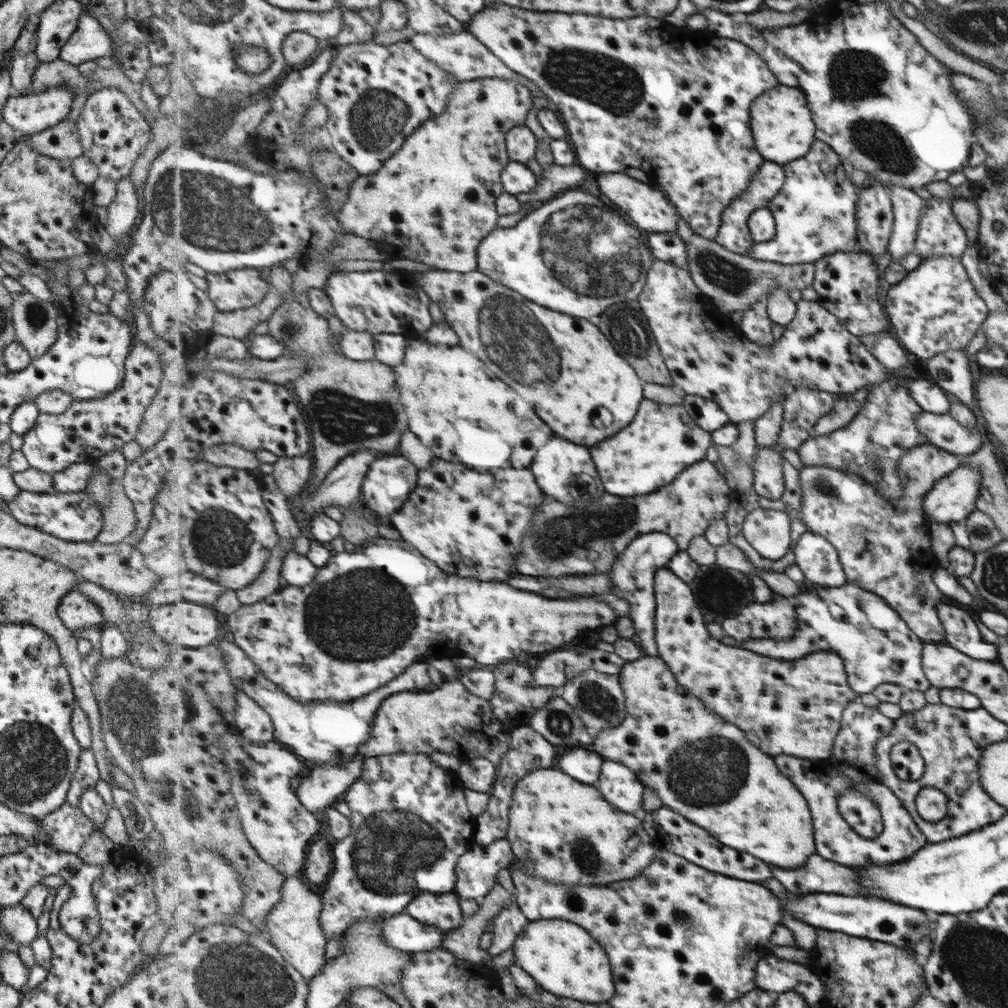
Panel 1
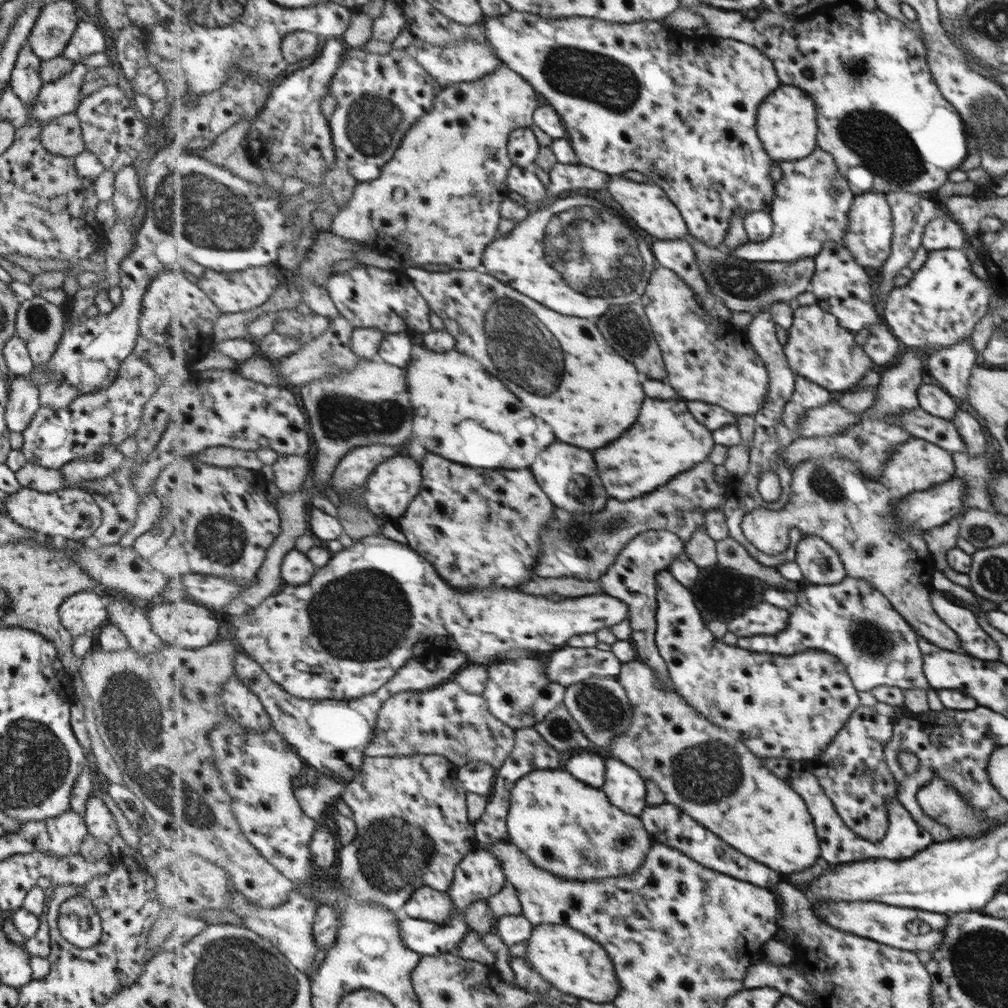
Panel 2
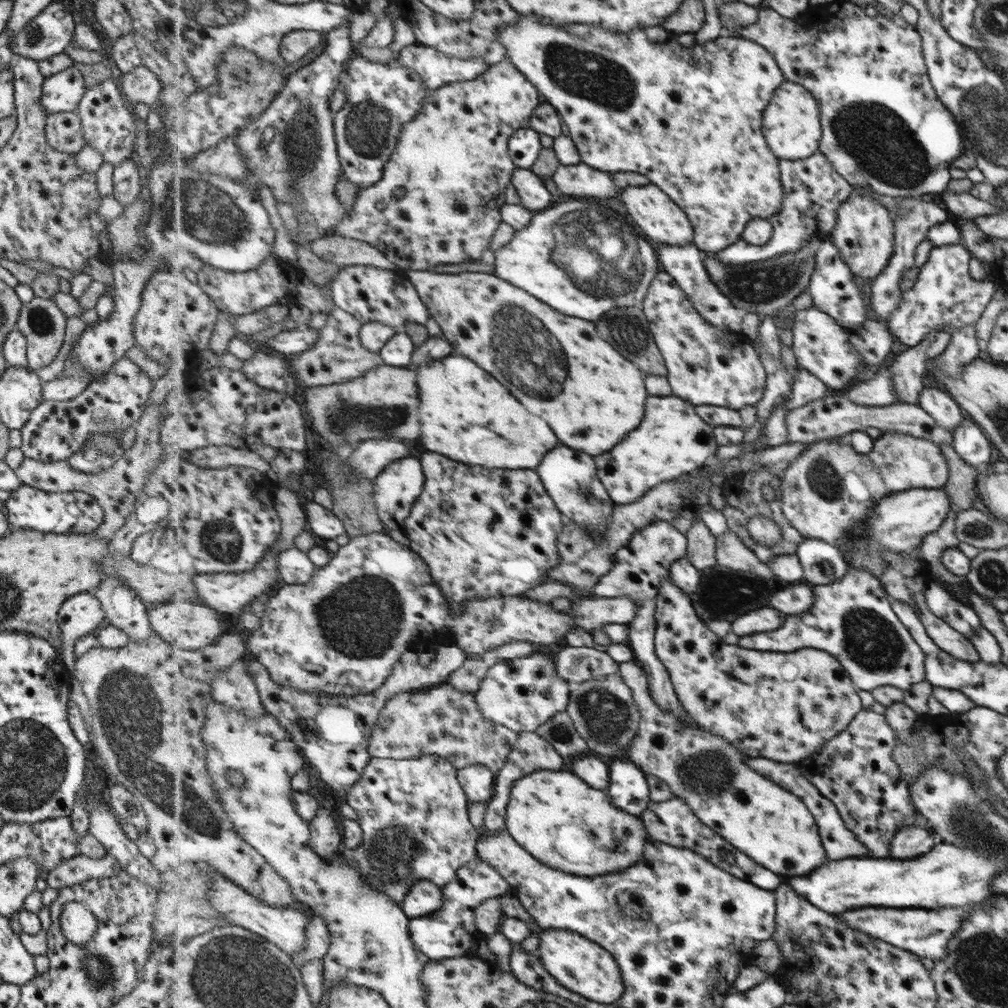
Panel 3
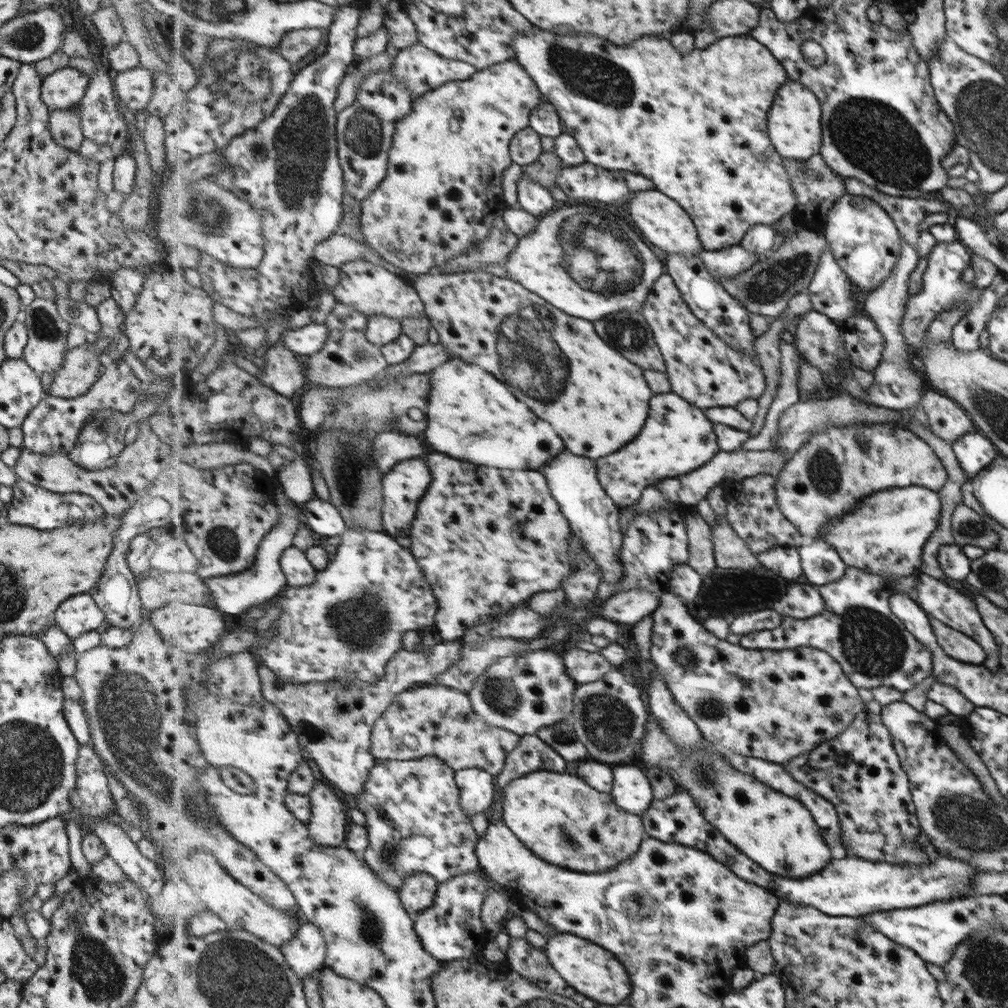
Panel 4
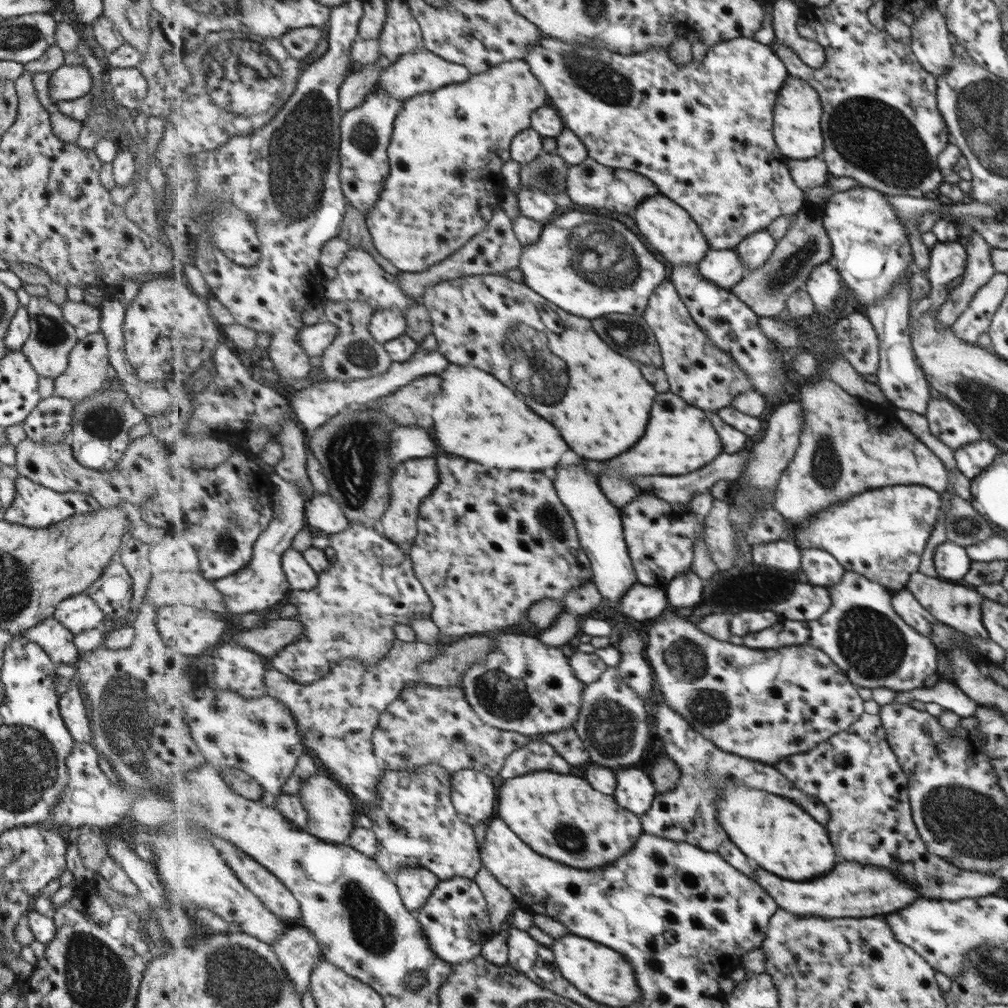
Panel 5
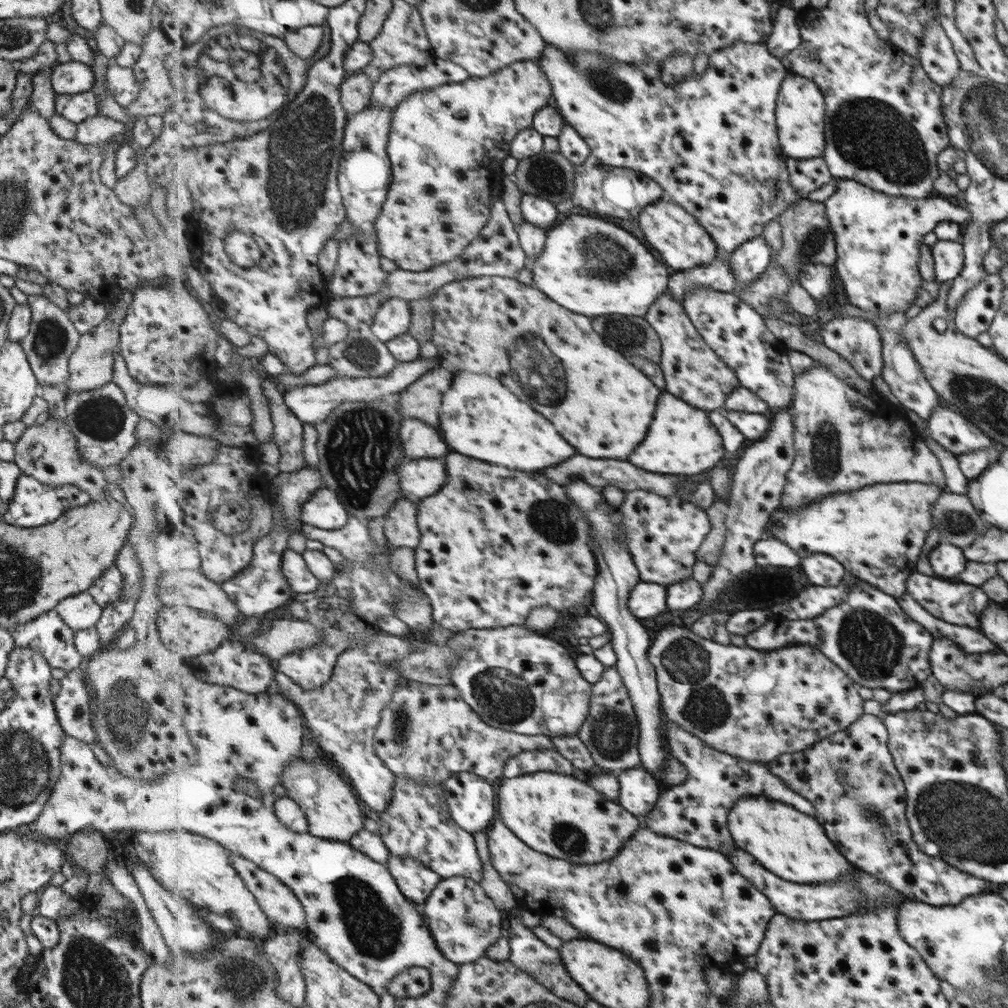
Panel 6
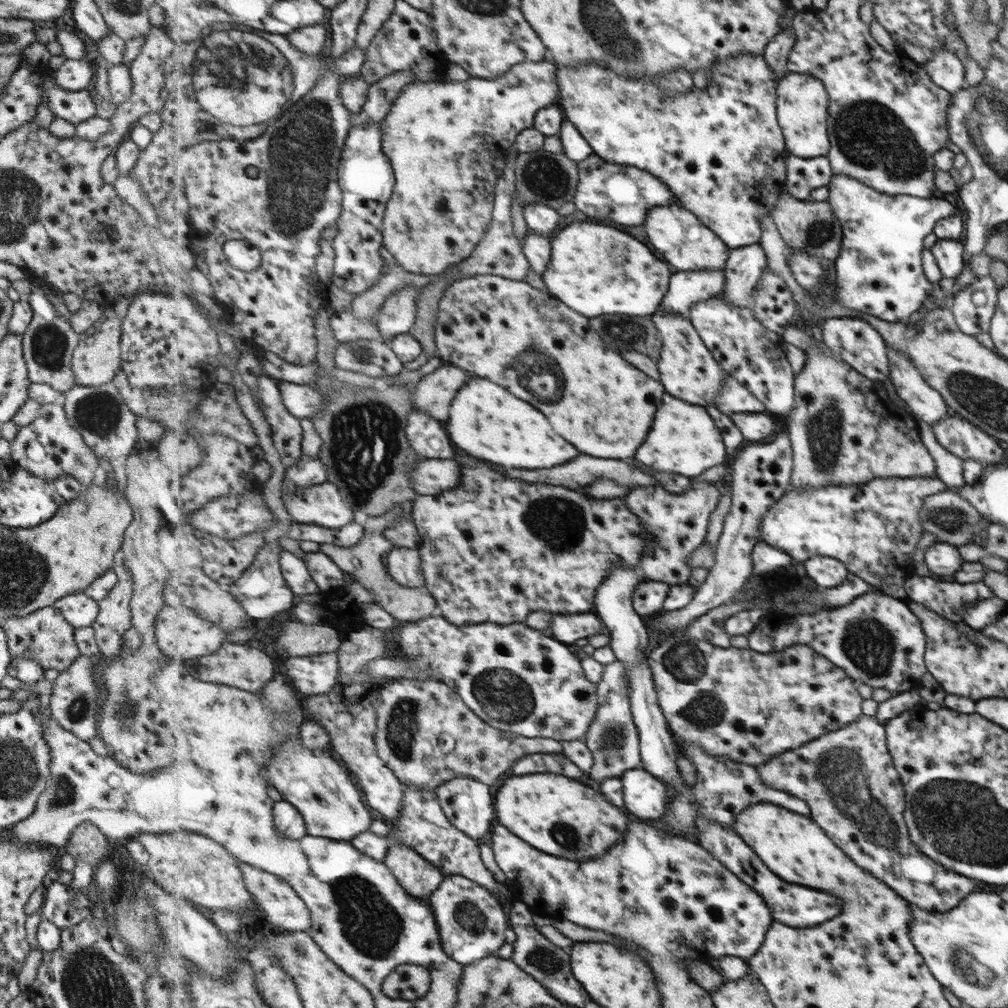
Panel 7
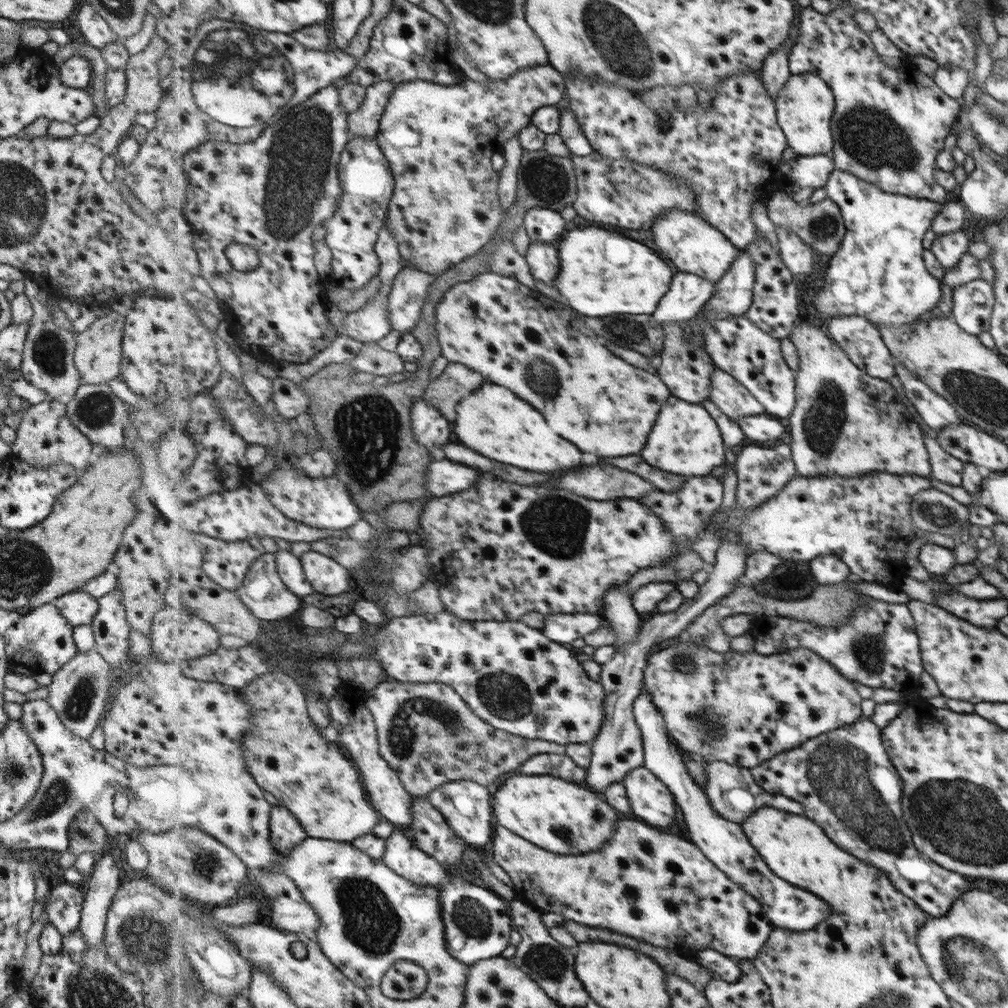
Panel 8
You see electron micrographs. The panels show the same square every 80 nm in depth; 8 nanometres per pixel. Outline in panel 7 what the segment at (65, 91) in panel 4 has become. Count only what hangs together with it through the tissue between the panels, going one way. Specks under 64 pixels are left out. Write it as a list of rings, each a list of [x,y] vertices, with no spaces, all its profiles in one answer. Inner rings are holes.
[[[66,59],[53,71],[53,82],[57,88],[67,92],[85,90],[91,82],[91,61],[89,59]]]

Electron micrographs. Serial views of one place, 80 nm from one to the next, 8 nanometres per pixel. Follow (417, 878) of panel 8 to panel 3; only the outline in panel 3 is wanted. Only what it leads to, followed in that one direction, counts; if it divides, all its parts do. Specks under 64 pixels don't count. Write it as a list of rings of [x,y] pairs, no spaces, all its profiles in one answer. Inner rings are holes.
[[[423,879],[412,886],[406,896],[403,908],[411,920],[421,915],[432,915],[444,906],[444,893],[432,880]]]

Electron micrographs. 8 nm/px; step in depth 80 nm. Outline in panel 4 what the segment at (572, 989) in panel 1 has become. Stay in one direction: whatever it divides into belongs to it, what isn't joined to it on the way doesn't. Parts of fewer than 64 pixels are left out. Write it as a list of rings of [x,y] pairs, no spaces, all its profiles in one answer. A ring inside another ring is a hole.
[[[557,933],[548,939],[545,952],[549,955],[551,964],[559,976],[579,990],[581,994],[601,1002],[601,1004],[626,1004],[629,996],[633,993],[631,978],[626,966],[619,960],[618,956],[600,944],[587,940],[585,937],[571,933]]]

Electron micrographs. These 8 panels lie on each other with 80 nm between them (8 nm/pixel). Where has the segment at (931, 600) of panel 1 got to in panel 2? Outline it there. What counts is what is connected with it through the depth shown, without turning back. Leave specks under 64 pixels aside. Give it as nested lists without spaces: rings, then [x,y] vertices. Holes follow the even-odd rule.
[[[909,437],[892,448],[878,477],[865,476],[853,461],[837,455],[803,461],[792,473],[793,496],[783,510],[758,509],[745,516],[745,536],[750,543],[776,555],[787,550],[794,529],[825,539],[837,549],[847,578],[868,580],[915,629],[919,639],[946,652],[966,654],[957,636],[933,612],[929,595],[935,562],[923,541],[923,531],[903,529],[895,517],[899,501],[952,478],[955,462],[951,453],[929,441]]]

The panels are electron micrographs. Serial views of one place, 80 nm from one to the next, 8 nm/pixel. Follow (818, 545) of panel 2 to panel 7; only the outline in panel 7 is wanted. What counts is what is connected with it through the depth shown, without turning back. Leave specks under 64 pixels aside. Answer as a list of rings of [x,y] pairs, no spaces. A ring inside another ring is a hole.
[[[815,555],[807,564],[807,574],[819,587],[833,588],[847,577],[847,570],[839,560],[830,556]]]

